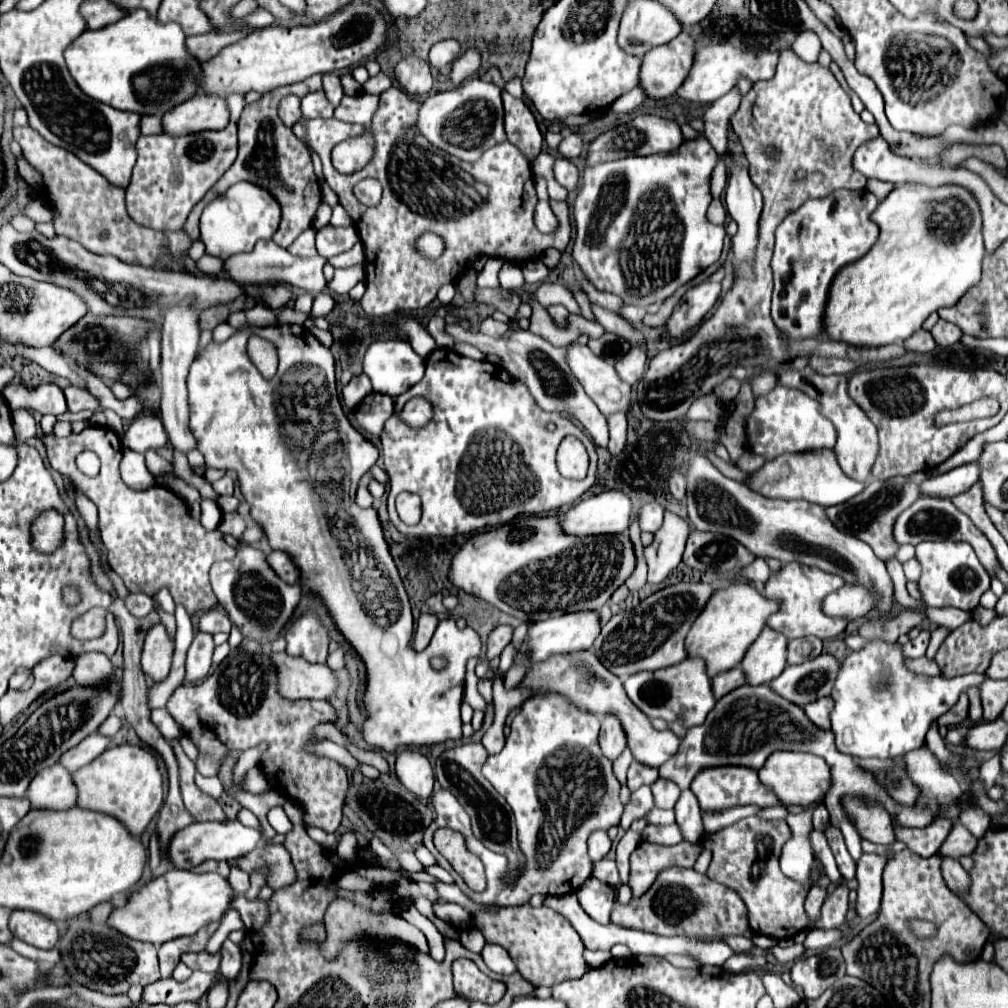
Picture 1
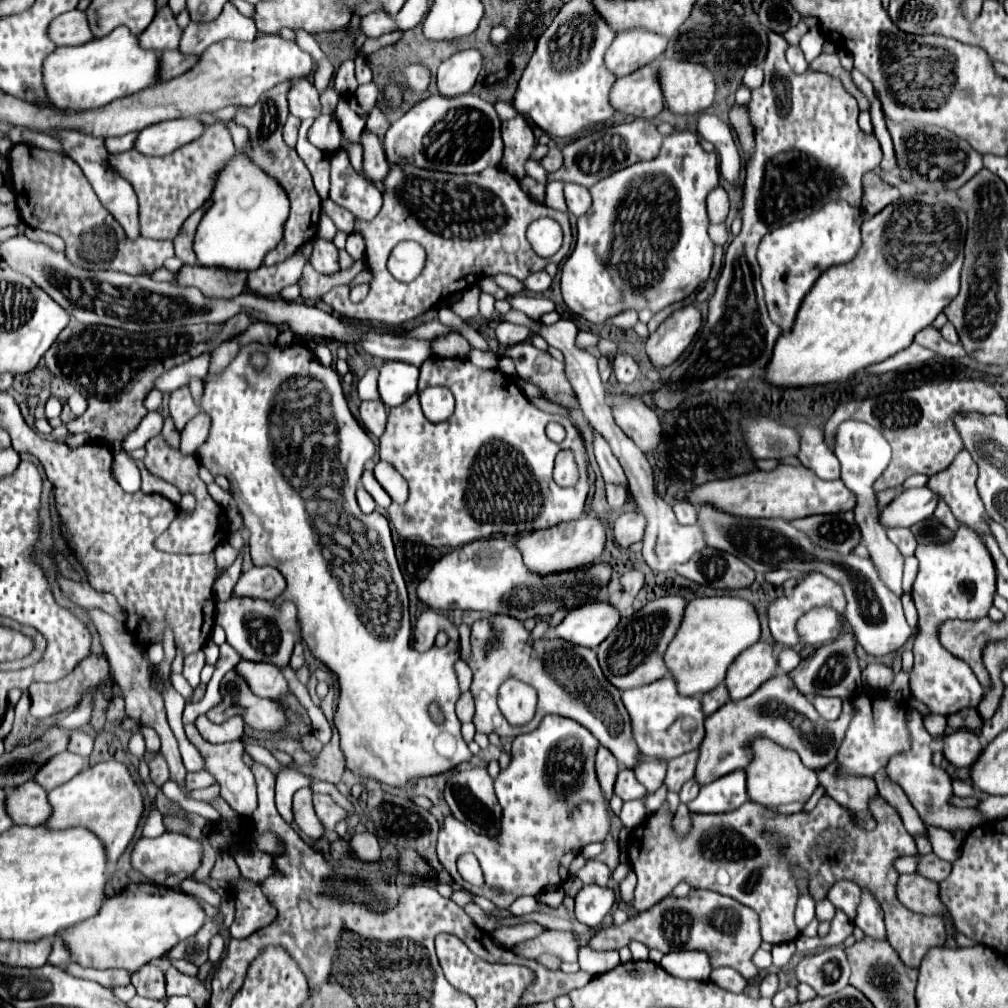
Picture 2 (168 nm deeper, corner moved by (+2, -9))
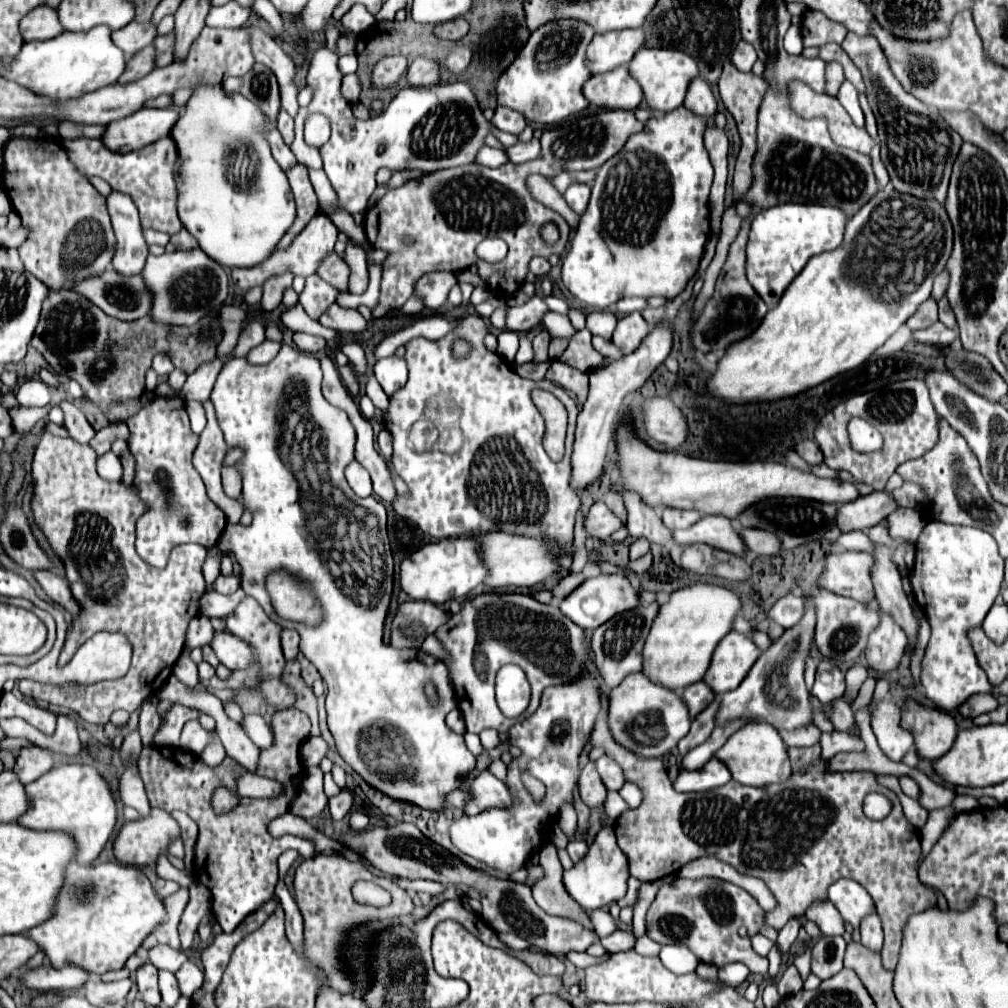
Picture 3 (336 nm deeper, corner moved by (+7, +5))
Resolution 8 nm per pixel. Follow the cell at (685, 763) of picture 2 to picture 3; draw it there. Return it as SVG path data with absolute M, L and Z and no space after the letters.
M713 699L713 703L693 719L691 731L679 741L679 753L681 755L687 755L693 747L701 745L711 735L711 731L715 729L715 717L719 713L719 703L721 703L719 699Z

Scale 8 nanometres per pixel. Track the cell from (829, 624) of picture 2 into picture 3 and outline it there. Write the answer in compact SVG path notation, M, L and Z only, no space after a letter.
M785 595L781 597L767 613L767 619L779 623L781 627L789 627L789 625L795 625L795 621L799 621L799 617L803 617L803 599L799 595Z

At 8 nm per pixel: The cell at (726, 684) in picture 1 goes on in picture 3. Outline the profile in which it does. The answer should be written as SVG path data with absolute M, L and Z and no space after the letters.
M699 681L699 683L693 683L693 685L685 687L681 691L681 699L687 705L689 715L693 719L693 717L697 717L715 699L715 695L713 695L713 691L703 681Z

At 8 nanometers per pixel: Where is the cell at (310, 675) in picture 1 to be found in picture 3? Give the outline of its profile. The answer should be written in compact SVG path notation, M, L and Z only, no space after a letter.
M215 631L209 645L215 651L215 655L219 657L219 661L231 671L245 669L249 663L253 663L251 647L247 643L243 643L243 639L235 637L227 631Z

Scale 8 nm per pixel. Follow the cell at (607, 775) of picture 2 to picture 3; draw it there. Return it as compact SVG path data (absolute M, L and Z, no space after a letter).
M587 765L579 777L579 795L587 807L603 805L607 799L607 789L599 781L599 773L595 773L595 765Z

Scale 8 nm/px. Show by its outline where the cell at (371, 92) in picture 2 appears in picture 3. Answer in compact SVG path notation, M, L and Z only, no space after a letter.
M355 73L345 75L345 77L343 77L343 83L341 83L341 95L343 95L349 103L355 103L355 101L359 101L359 93L361 93L359 77L357 77Z

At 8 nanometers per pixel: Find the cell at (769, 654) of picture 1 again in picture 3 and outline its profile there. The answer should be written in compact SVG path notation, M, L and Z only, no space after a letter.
M731 631L715 647L703 681L715 695L733 691L745 679L747 671L753 667L759 655L761 651L755 647L751 637Z

